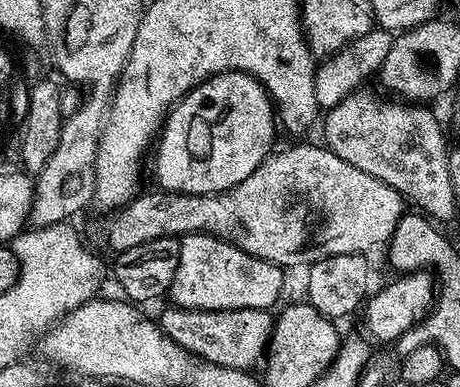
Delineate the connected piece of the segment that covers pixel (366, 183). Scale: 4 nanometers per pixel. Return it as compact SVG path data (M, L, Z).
M306 142L293 143L296 145L283 152L271 151L266 160L260 162L260 166L256 166L256 170L248 174L248 178L244 178L244 182L240 182L235 188L229 188L227 192L217 192L211 196L179 196L161 190L143 191L124 207L109 213L110 220L102 224L102 236L111 248L111 253L117 254L156 238L181 238L191 232L205 232L219 236L222 240L229 240L248 254L286 270L297 264L309 266L336 254L370 254L373 248L378 248L381 244L383 247L404 215L404 197L392 190L392 186L380 182L380 178L372 178L372 174L356 170L356 166L344 162L344 158L340 158L329 148L302 143Z

